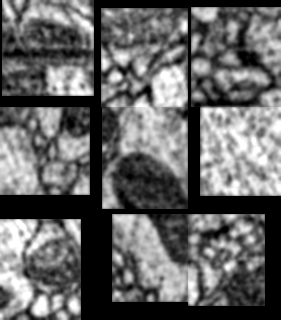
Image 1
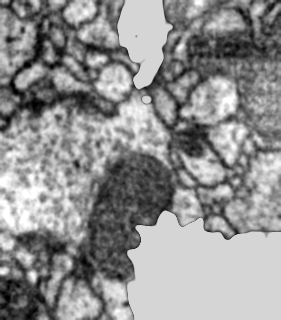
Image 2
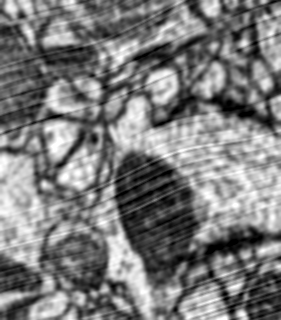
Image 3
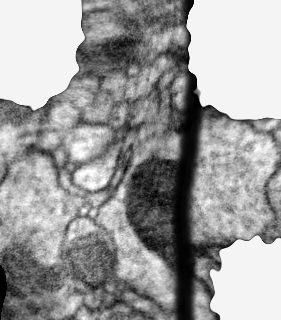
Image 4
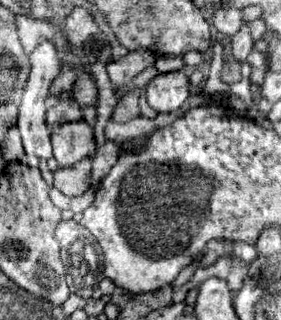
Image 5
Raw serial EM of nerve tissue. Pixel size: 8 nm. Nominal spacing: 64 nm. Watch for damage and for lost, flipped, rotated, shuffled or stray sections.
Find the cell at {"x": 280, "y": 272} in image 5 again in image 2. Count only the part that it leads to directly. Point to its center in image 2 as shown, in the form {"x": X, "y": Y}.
{"x": 2, "y": 305}

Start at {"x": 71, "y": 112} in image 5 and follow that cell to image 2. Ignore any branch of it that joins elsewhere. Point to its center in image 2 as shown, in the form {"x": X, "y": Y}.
{"x": 180, "y": 89}

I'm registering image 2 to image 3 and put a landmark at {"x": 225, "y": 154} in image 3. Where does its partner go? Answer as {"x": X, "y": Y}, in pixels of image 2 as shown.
{"x": 56, "y": 150}

